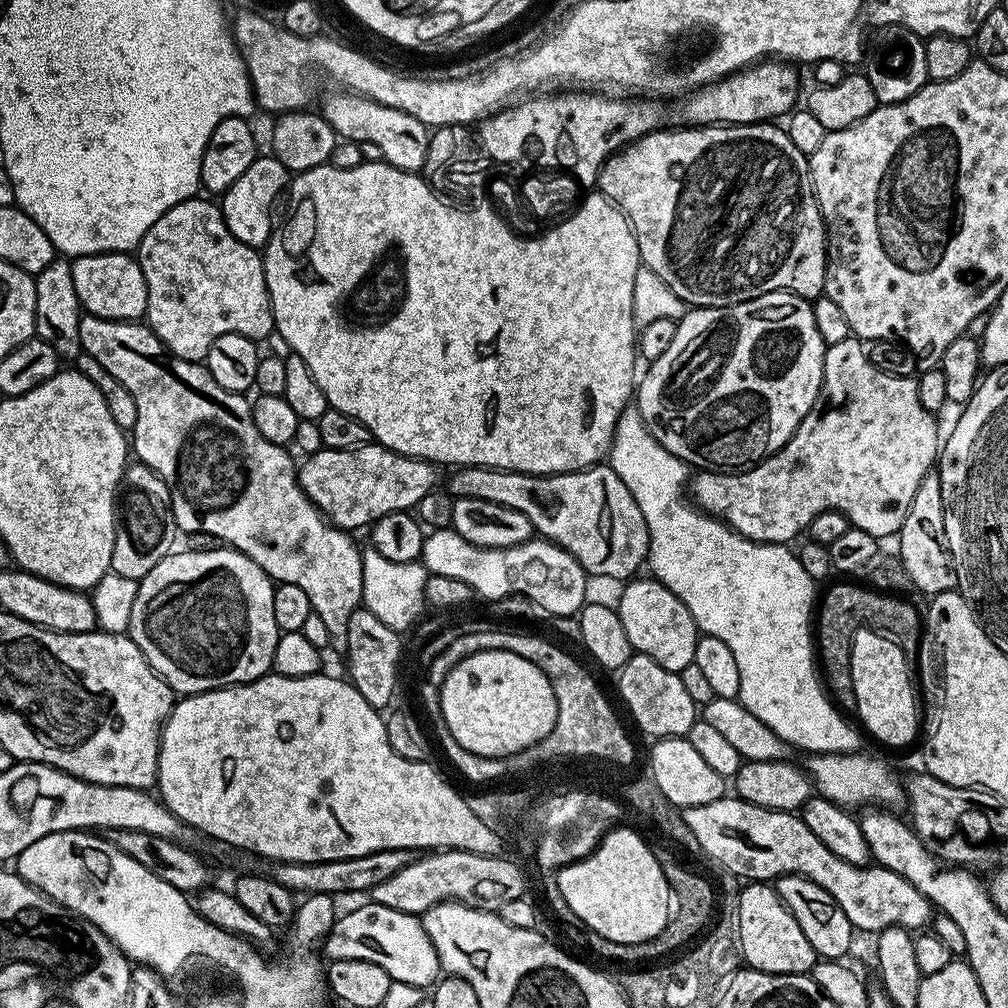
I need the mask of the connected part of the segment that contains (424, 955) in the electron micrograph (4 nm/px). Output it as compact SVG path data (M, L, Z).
M365 902L361 908L353 912L337 915L336 923L328 931L322 941L322 949L328 955L329 961L334 960L361 960L362 962L375 962L382 966L386 974L397 985L405 984L408 988L431 989L441 979L442 969L440 959L434 950L434 942L430 942L430 934L426 934L424 921L419 916L402 914L402 910L390 910L390 906L378 906L371 902Z

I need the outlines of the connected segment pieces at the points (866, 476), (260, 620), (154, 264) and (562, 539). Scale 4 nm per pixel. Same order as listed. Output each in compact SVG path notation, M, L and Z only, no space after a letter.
M849 338L842 342L834 342L827 345L824 350L824 381L820 387L818 398L814 402L812 409L802 418L802 422L796 428L796 433L784 443L784 445L774 453L767 456L760 463L751 465L743 470L700 470L691 477L690 496L695 507L701 512L707 512L710 516L715 516L718 520L723 520L728 527L738 534L742 534L748 540L756 540L760 544L783 544L787 545L788 540L792 540L796 535L803 533L818 518L818 514L823 512L840 512L848 520L851 527L858 530L866 530L866 534L883 538L883 536L895 537L900 531L902 522L910 510L910 502L914 502L914 494L918 494L918 486L922 486L922 478L933 471L938 460L938 453L942 447L942 432L936 425L937 417L918 402L918 386L916 376L895 376L892 372L883 372L876 364L868 361L868 356L864 353L865 345L859 339Z
M212 546L205 552L179 552L173 550L168 553L150 574L138 581L138 594L134 598L134 610L130 610L130 626L127 635L131 636L133 642L142 650L146 662L162 677L173 693L183 694L184 696L194 696L197 692L209 692L215 688L230 688L233 684L248 684L252 680L259 680L261 676L269 675L272 672L274 662L274 650L278 646L280 637L280 627L278 622L274 622L274 594L276 588L271 576L268 576L259 566L257 566L249 556L236 551L231 546Z
M193 198L166 210L142 238L138 259L148 287L146 323L159 340L178 358L207 361L214 338L242 334L260 342L273 335L272 303L264 277L264 257L246 242L234 238L224 221L219 203Z
M603 463L591 468L581 468L579 472L553 472L550 476L535 476L529 472L511 472L505 468L480 468L476 464L460 466L449 478L446 490L456 500L481 500L494 502L494 506L506 506L518 510L530 518L533 529L543 539L552 541L559 548L565 548L572 557L584 567L589 577L605 576L608 580L627 581L635 577L636 572L648 558L648 527L638 502L626 490L626 482L614 474L611 466Z

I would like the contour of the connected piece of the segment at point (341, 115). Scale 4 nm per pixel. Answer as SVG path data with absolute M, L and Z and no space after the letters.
M336 90L333 96L325 98L322 115L340 140L354 140L357 144L374 142L374 146L382 149L383 163L393 164L403 172L419 173L423 169L430 129L418 118L347 90Z

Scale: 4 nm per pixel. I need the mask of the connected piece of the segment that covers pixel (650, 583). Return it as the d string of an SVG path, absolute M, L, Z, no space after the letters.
M632 578L623 585L620 592L618 611L626 638L630 638L633 653L649 656L666 670L679 673L693 664L698 629L690 610L661 580Z

